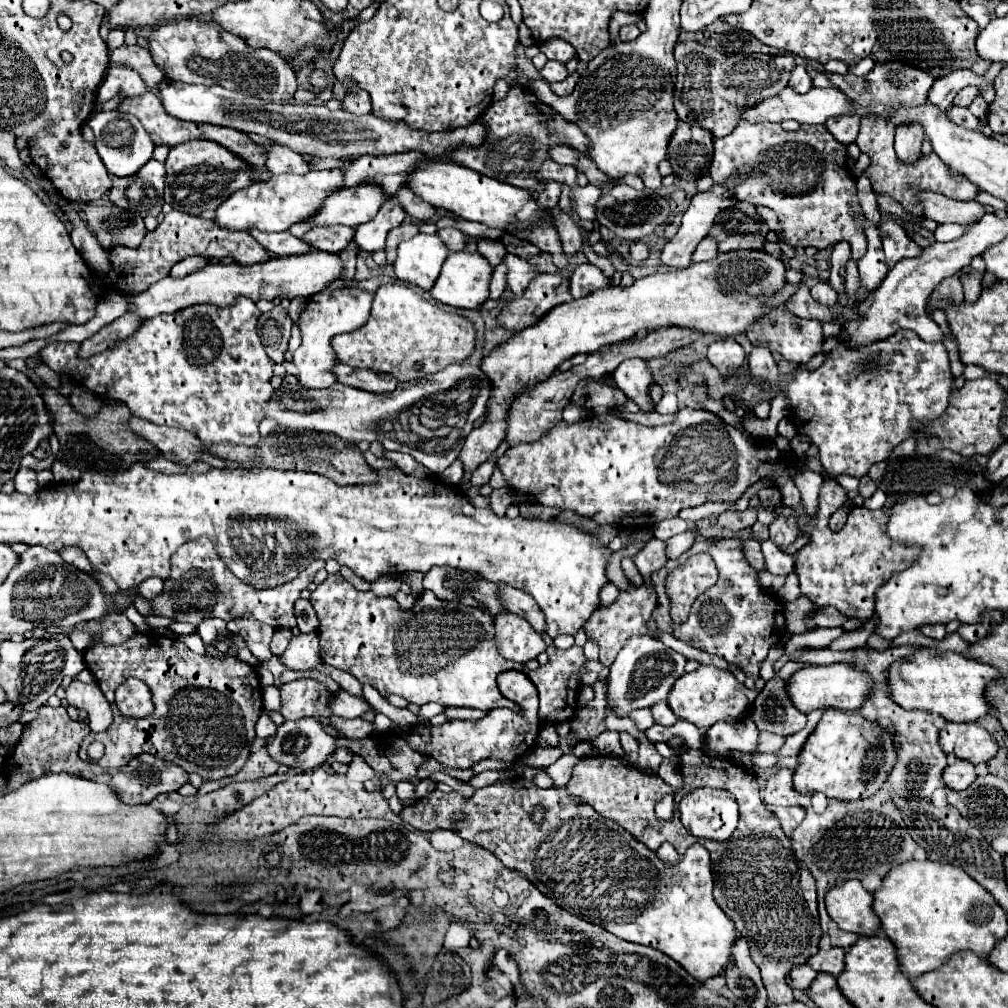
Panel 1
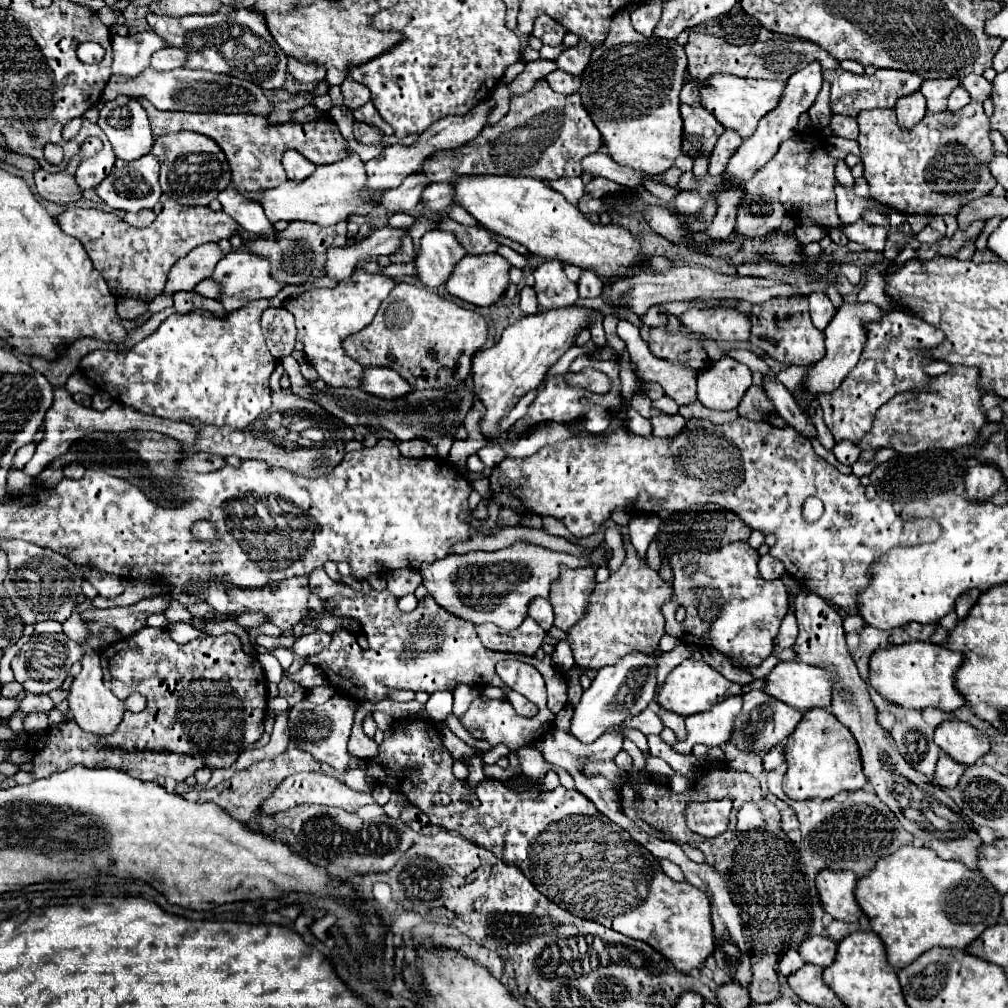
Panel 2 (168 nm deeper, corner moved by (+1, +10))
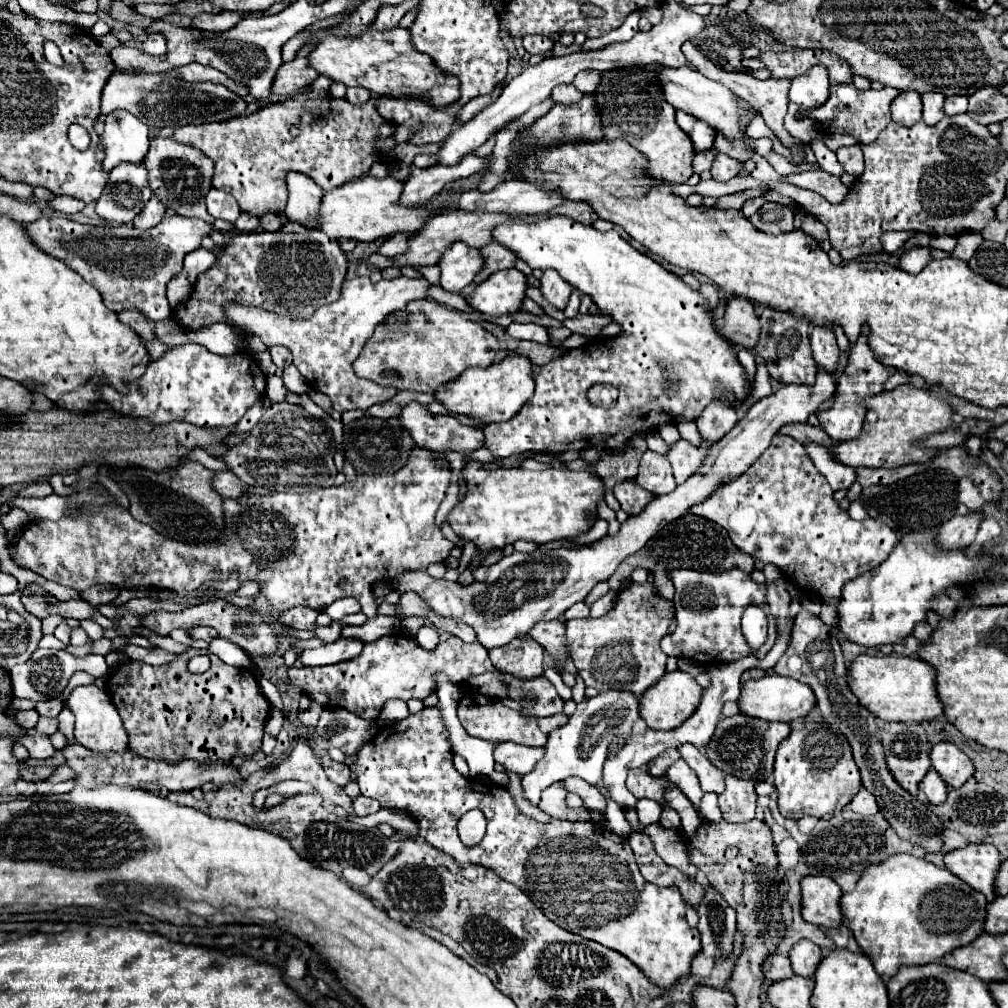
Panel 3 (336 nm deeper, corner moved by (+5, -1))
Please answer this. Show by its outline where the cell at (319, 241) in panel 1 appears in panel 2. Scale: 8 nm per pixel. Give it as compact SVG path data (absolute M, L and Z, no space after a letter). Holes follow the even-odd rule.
M291 222L277 238L249 238L245 242L249 252L261 254L273 262L273 276L285 284L309 284L325 276L325 252L327 248L347 246L347 222L335 226L313 226L311 222Z

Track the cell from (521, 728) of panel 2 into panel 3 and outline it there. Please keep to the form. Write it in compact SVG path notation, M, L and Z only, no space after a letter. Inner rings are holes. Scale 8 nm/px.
M465 695L458 703L457 715L461 719L461 725L465 727L465 731L473 737L485 739L489 743L505 743L505 741L513 741L519 745L529 745L529 747L545 747L547 743L547 735L543 731L539 731L537 727L537 719L529 719L529 717L521 717L519 711L507 709L505 705L501 705L497 699L491 701L489 697L479 697L479 695Z

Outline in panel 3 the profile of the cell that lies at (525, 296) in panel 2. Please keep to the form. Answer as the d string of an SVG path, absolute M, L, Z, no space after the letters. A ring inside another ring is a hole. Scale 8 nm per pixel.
M513 321L507 327L507 333L515 339L527 339L527 341L535 341L535 343L541 343L541 345L549 343L549 335L547 335L545 327L535 325L535 323L515 323Z

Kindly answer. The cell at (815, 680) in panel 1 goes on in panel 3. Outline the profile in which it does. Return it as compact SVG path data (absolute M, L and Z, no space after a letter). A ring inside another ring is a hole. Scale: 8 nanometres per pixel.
M777 673L765 675L763 679L751 679L741 687L741 697L739 697L741 713L759 717L759 719L769 719L769 721L805 721L805 717L811 713L811 709L817 705L817 699L811 691L809 685L795 681L791 677L781 677Z

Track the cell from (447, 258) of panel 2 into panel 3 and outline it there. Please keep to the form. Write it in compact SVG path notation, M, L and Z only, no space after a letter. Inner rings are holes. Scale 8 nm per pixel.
M451 243L445 249L445 253L441 255L437 267L441 269L439 287L443 291L459 293L479 273L481 255L473 247L465 247L461 243Z

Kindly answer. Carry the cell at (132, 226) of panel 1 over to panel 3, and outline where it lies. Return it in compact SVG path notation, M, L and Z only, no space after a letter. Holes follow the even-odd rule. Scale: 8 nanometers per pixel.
M151 197L149 203L145 205L145 209L133 219L133 227L139 231L147 231L161 221L163 213L165 213L165 205L161 205L161 201L157 201L157 197Z

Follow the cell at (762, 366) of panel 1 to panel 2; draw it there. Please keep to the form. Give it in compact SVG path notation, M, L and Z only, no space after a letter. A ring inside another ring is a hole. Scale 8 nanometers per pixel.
M765 380L763 388L767 392L767 396L773 400L779 416L793 426L801 436L805 438L817 438L817 430L815 426L809 422L809 418L803 414L803 410L797 406L797 400L793 398L793 394L781 384L781 382L773 382L773 380Z

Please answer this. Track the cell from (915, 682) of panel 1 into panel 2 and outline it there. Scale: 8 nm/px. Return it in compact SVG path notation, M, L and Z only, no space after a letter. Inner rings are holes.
M907 642L877 650L869 660L869 684L887 700L903 708L937 708L941 712L955 712L965 704L965 698L955 688L955 672L963 658L945 646L929 642Z

